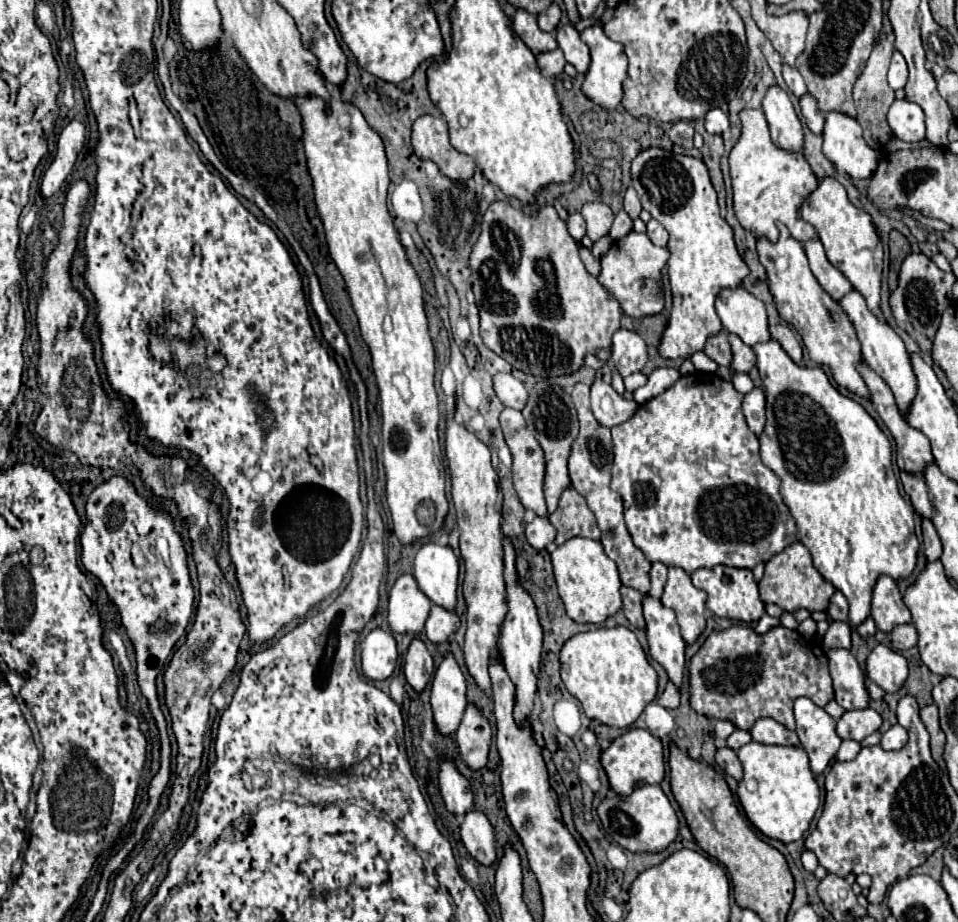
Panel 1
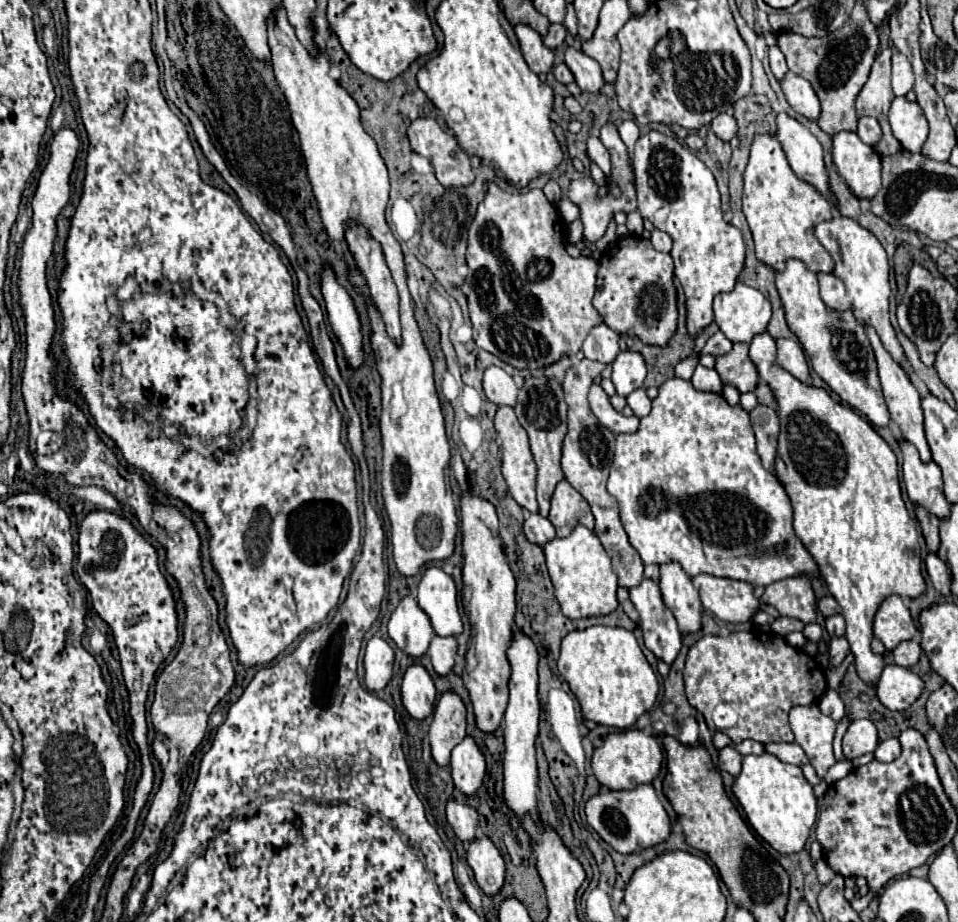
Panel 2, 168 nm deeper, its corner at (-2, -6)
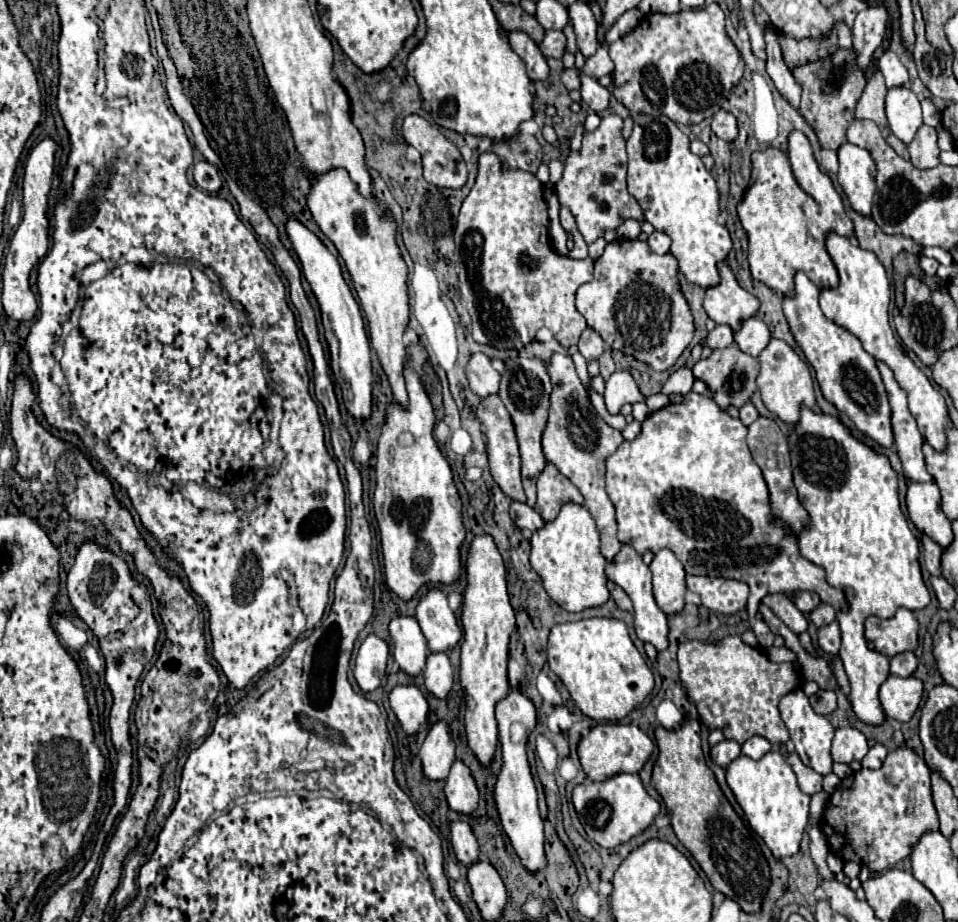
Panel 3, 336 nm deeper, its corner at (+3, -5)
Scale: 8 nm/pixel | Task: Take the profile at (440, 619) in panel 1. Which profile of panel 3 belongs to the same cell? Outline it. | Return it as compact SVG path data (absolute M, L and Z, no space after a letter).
M428 654L426 668L424 668L424 684L428 692L432 692L436 698L446 698L452 690L454 672L448 660L448 654Z

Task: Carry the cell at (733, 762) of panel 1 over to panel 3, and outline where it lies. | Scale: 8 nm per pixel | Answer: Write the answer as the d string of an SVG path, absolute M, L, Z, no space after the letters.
M724 740L724 742L716 744L716 746L712 746L710 756L712 756L712 760L714 760L718 766L726 768L732 760L736 760L736 758L740 756L740 744L734 742L734 740Z

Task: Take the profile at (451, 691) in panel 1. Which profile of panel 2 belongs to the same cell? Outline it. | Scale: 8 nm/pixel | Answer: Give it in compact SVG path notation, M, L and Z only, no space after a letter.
M443 693L429 727L431 755L439 767L449 765L451 751L465 739L465 705L455 693Z

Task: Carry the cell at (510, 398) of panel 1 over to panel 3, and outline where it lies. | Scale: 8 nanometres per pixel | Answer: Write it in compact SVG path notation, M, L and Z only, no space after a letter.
M472 354L466 366L470 390L476 392L480 398L488 398L500 392L500 374L492 368L492 362L486 354Z

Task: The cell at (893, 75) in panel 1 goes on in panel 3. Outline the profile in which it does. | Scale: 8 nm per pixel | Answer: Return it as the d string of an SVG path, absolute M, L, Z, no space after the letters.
M886 50L886 52L880 56L878 68L880 68L880 72L884 74L888 88L898 88L898 86L904 86L904 84L908 82L908 70L906 70L906 66L904 66L904 64L900 62L900 58L898 58L894 52L890 52L890 50Z

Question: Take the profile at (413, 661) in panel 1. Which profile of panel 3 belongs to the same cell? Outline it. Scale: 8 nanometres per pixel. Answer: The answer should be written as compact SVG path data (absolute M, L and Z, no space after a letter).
M400 684L390 692L388 700L406 734L416 734L428 726L428 702L418 686Z

